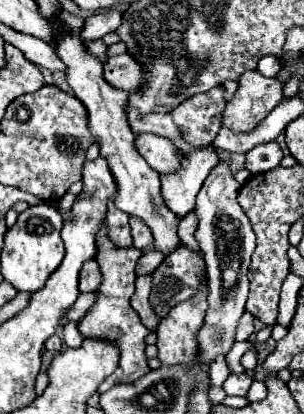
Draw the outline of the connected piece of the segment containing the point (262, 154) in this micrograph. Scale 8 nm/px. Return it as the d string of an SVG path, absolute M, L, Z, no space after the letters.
M275 141L261 143L253 151L247 153L247 169L253 175L267 173L267 171L275 169L281 163L281 159L283 159L283 151Z

